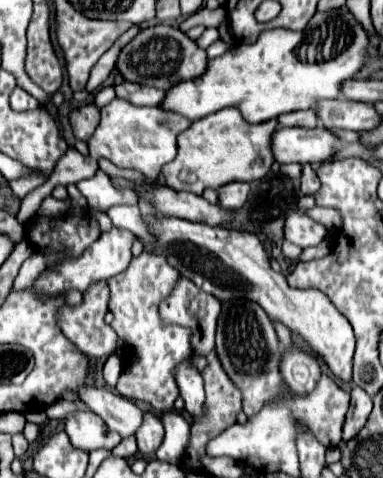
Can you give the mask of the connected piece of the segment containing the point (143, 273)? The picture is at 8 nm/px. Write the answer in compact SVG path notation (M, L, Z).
M142 252L138 258L132 258L130 266L124 272L106 280L110 288L108 310L114 312L112 328L128 344L128 360L116 388L126 398L148 402L156 412L172 410L174 400L178 398L172 370L190 354L188 330L182 326L162 326L158 316L160 300L170 294L172 284L178 278L180 274L172 266L168 266L164 256Z

